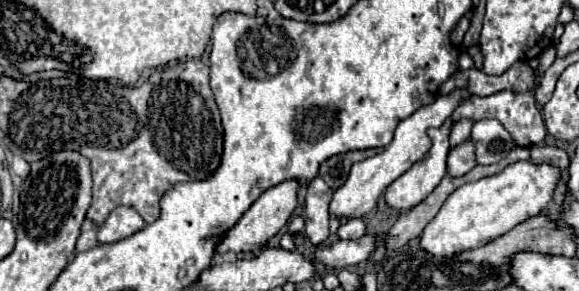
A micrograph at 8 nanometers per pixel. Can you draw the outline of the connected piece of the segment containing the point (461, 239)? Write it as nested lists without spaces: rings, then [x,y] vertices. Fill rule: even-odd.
[[[517,161],[497,175],[459,187],[447,197],[439,213],[423,229],[419,237],[419,249],[433,253],[435,257],[451,257],[453,253],[475,249],[501,237],[511,227],[531,215],[537,215],[551,203],[557,179],[559,169],[553,165],[533,165],[531,161]]]

